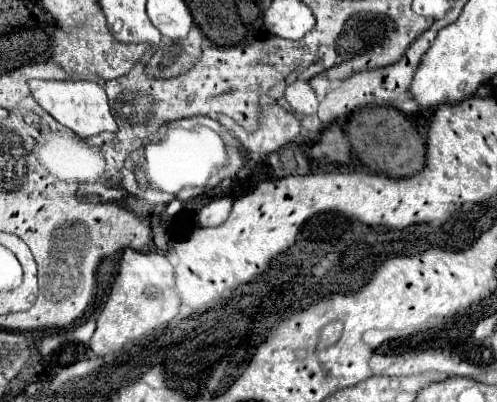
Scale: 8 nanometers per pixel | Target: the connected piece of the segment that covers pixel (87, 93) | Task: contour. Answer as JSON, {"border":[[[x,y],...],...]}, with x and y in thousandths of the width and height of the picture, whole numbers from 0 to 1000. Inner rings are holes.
{"border":[[[60,199],[68,249],[121,308],[149,323],[161,343],[181,343],[201,328],[233,328],[237,308],[221,284],[209,219],[185,199]]]}

